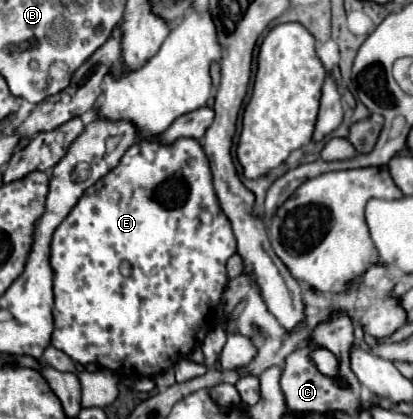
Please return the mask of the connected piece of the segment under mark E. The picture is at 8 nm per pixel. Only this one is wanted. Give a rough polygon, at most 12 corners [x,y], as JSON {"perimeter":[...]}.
{"perimeter":[[197,139],[131,145],[51,241],[51,345],[155,377],[237,251]]}

